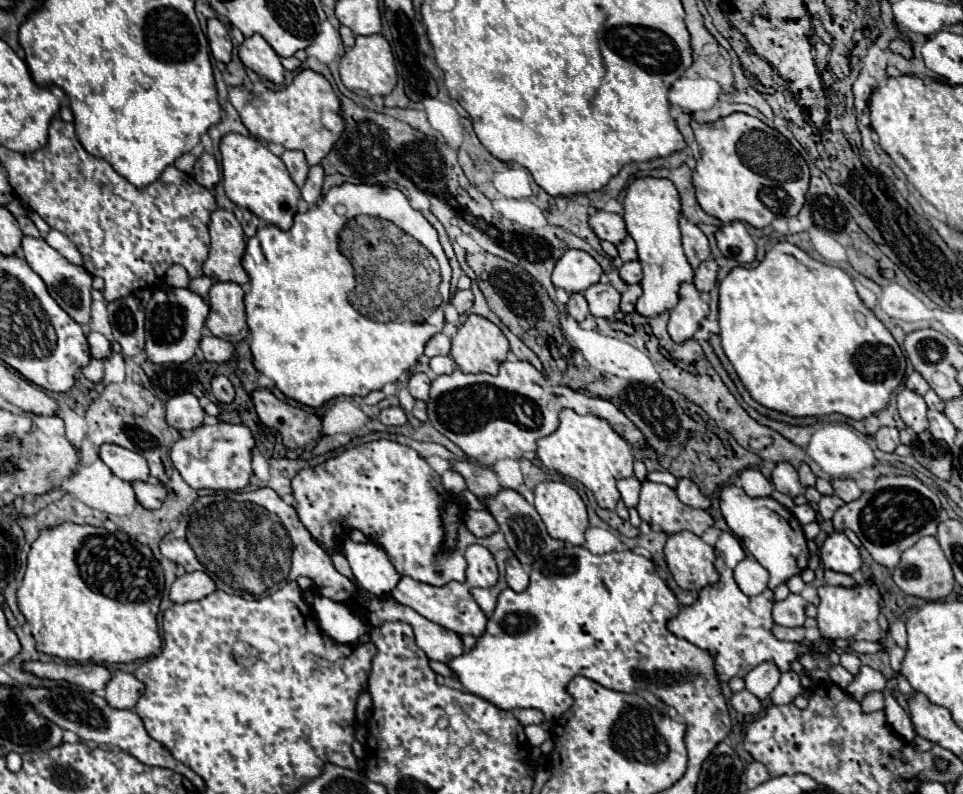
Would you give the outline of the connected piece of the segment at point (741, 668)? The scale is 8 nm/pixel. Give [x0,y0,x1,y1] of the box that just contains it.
[668,533,812,681]

